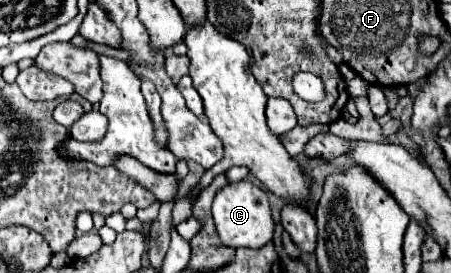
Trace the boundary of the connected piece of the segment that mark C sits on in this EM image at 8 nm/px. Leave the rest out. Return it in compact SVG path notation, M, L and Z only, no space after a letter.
M250 181L230 183L222 191L218 191L218 197L214 199L214 205L212 205L212 213L214 213L218 235L222 243L228 247L260 249L266 243L270 243L274 237L274 219L272 219L266 191L262 191Z

